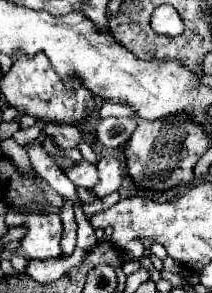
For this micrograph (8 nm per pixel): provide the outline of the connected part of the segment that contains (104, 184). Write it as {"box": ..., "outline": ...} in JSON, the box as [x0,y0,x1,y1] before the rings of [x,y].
{"box":[90,156,122,200],"outline":[[[106,156],[98,162],[98,184],[94,188],[90,188],[90,192],[94,194],[94,198],[102,200],[104,196],[116,192],[120,188],[122,182],[122,166],[116,158]]]}

